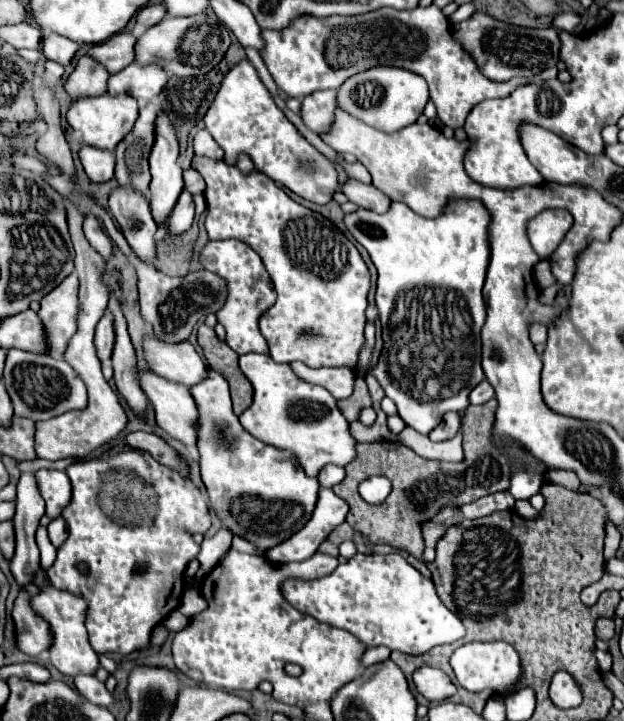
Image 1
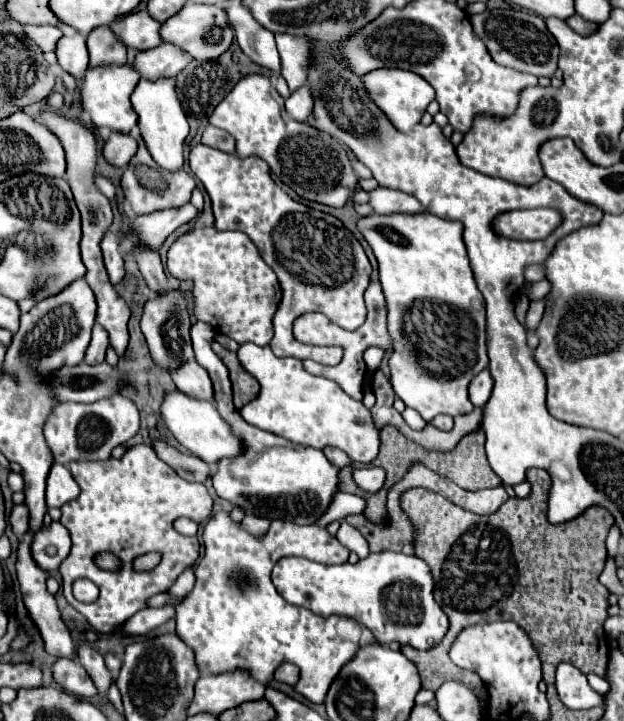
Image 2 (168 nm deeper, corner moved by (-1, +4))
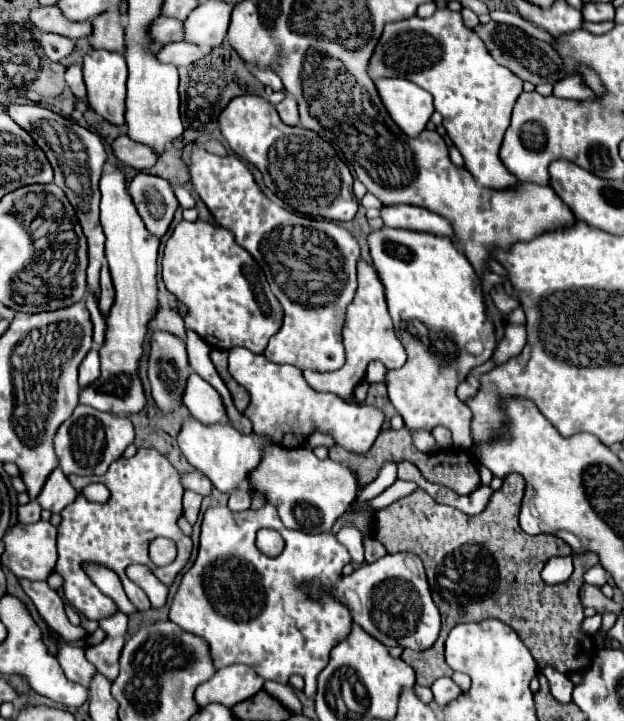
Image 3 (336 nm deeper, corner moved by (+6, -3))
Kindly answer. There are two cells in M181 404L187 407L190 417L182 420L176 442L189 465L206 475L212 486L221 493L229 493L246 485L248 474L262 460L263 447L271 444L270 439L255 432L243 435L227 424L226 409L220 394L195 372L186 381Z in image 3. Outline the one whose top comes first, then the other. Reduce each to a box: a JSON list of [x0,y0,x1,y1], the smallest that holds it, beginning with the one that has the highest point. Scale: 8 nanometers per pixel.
[[181,372,227,425],[176,416,271,493]]

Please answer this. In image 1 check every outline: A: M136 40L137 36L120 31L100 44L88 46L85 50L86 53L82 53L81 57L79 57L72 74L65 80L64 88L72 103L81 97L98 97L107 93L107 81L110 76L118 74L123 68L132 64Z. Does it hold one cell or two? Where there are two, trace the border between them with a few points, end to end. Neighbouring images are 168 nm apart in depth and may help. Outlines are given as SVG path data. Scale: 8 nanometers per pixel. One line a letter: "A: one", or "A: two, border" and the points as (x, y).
A: two, border (85, 53), (88, 53), (96, 60), (110, 75)

